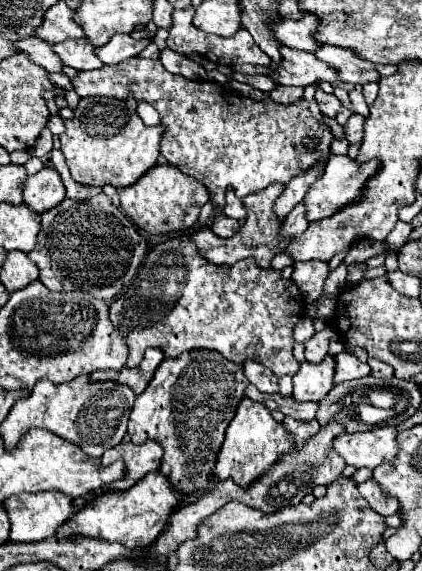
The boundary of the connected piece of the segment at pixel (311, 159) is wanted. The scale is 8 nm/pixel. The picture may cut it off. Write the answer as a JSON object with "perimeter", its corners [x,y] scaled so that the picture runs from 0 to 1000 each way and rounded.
{"perimeter":[[[308,102],[275,116],[185,126],[166,144],[190,172],[270,168],[299,175],[313,161],[327,179],[355,179],[393,224],[379,252],[384,270],[408,291],[493,329],[507,368],[526,368],[526,354],[536,354],[531,340],[543,329],[576,349],[626,333],[635,322],[682,322],[687,312],[782,273],[787,231],[763,214],[749,175],[706,175],[682,186],[654,182],[640,172],[607,179],[583,168],[526,161],[521,147],[493,140],[460,144],[412,133],[374,105],[346,102]]]}

